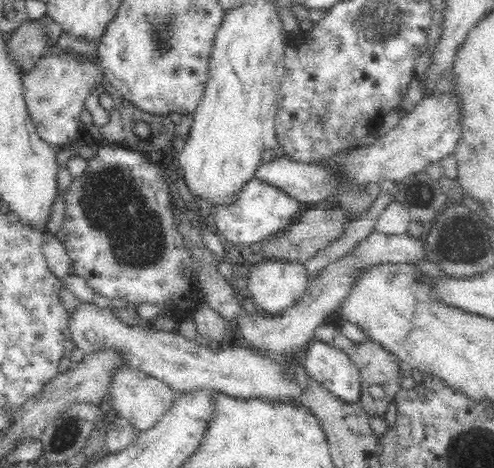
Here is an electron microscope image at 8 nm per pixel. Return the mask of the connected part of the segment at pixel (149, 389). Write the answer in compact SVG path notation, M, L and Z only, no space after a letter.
M122 366L120 372L114 374L110 393L112 393L110 402L114 404L114 409L119 412L119 416L139 433L151 430L171 408L173 400L178 396L170 385L130 366Z

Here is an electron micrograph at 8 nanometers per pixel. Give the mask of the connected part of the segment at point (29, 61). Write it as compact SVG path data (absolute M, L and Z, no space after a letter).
M27 19L19 28L13 30L10 40L4 42L8 59L20 75L30 72L35 62L47 54L46 38L49 33L41 20Z

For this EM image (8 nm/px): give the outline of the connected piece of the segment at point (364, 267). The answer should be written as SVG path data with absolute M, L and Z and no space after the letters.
M374 230L344 257L328 263L319 271L317 278L309 279L304 296L282 312L280 316L265 317L263 314L258 314L257 311L239 313L235 318L237 341L253 346L272 357L292 353L314 340L316 328L326 325L326 318L330 318L334 312L340 310L344 299L356 290L358 280L366 271L379 264L415 264L423 259L425 259L424 244L420 238L411 236L409 233L387 235Z

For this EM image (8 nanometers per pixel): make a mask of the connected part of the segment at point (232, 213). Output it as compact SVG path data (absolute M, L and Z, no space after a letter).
M254 178L246 183L237 201L230 206L211 206L213 220L218 227L219 234L238 246L254 246L264 242L271 236L287 229L303 211L305 205L272 184Z

